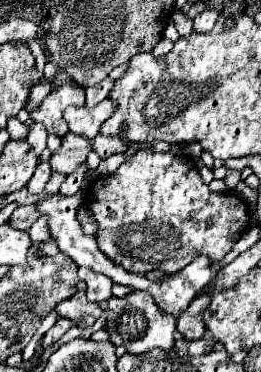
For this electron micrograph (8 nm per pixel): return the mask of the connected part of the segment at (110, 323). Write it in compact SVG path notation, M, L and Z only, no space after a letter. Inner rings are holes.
M132 289L124 297L110 297L108 301L100 303L100 307L104 311L110 311L106 317L106 325L104 325L104 329L110 333L110 341L114 345L124 345L128 349L128 353L140 355L140 353L148 353L152 349L168 351L172 347L176 319L172 319L172 315L164 315L156 307L156 303L152 303L152 295L148 295L146 291Z

